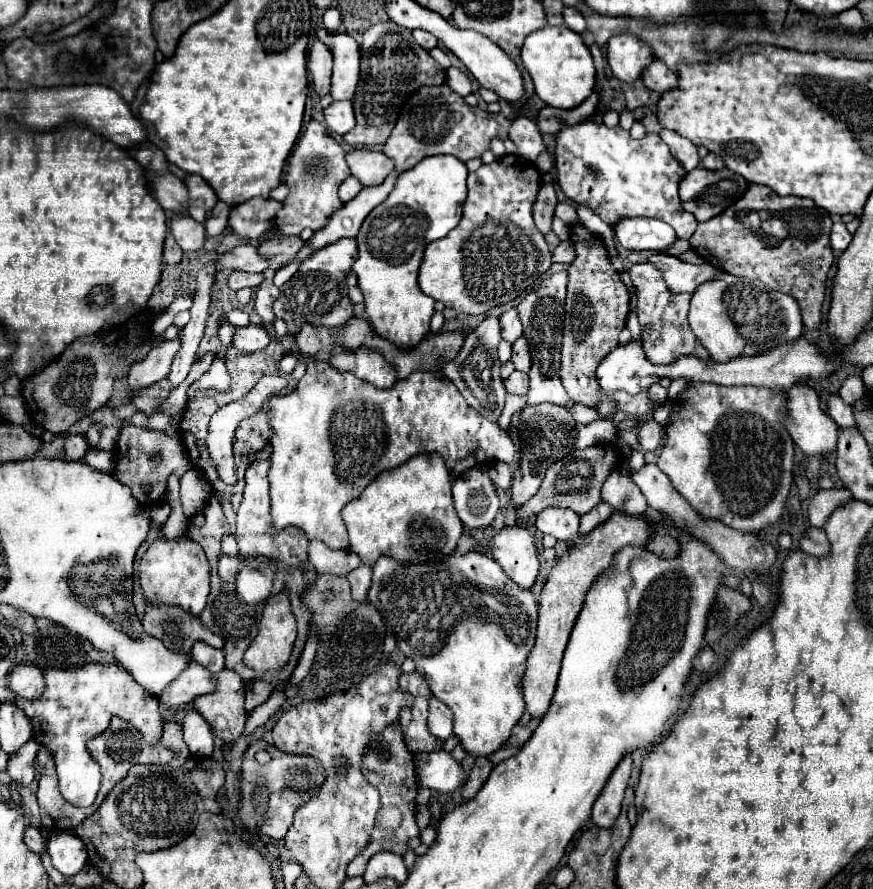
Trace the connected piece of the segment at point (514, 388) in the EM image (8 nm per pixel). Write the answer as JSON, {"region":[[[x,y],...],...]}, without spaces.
{"region":[[[514,371],[508,379],[506,379],[506,391],[508,393],[516,393],[516,395],[524,395],[528,393],[528,375]]]}

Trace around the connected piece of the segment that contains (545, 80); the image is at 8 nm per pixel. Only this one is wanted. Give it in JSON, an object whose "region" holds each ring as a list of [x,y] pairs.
{"region":[[[544,27],[526,37],[522,47],[522,63],[530,73],[538,97],[552,107],[572,109],[580,105],[594,89],[596,71],[590,49],[584,45],[582,37],[572,29],[560,27]]]}

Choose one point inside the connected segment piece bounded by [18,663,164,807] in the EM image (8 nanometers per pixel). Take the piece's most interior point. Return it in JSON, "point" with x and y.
{"point":[77,704]}

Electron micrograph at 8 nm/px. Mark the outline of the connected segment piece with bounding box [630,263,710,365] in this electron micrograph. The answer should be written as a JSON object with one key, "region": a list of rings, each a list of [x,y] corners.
{"region":[[[636,263],[630,269],[630,277],[638,295],[638,321],[642,327],[642,345],[646,357],[656,365],[668,365],[684,355],[696,355],[698,359],[710,359],[708,351],[702,347],[702,343],[696,339],[696,335],[688,327],[688,305],[690,295],[688,293],[670,293],[660,271],[652,263]]]}

